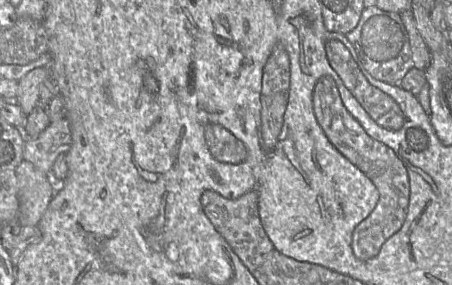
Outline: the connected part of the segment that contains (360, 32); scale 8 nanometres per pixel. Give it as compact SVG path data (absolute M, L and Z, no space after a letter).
M376 6L365 7L357 26L345 36L353 45L364 68L379 81L399 85L414 66L408 33L400 13L384 11Z

